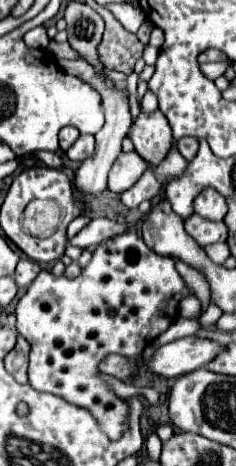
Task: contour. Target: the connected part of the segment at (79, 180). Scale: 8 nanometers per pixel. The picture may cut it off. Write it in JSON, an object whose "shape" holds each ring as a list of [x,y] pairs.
{"shape":[[[60,59],[58,65],[64,69],[64,73],[68,75],[74,75],[74,77],[80,77],[82,81],[88,81],[88,85],[92,85],[100,97],[102,97],[102,105],[104,105],[104,113],[106,113],[106,123],[104,127],[94,135],[96,137],[96,151],[94,155],[84,161],[76,173],[74,173],[74,185],[80,193],[84,195],[100,195],[104,189],[106,189],[106,179],[108,179],[108,171],[112,167],[112,163],[116,161],[116,157],[120,155],[120,145],[122,145],[122,139],[126,137],[126,131],[132,123],[132,115],[130,115],[130,101],[128,101],[128,95],[126,95],[126,89],[118,87],[116,83],[112,81],[104,81],[100,79],[94,69],[90,69],[90,65],[86,61],[68,61],[68,59]]]}

